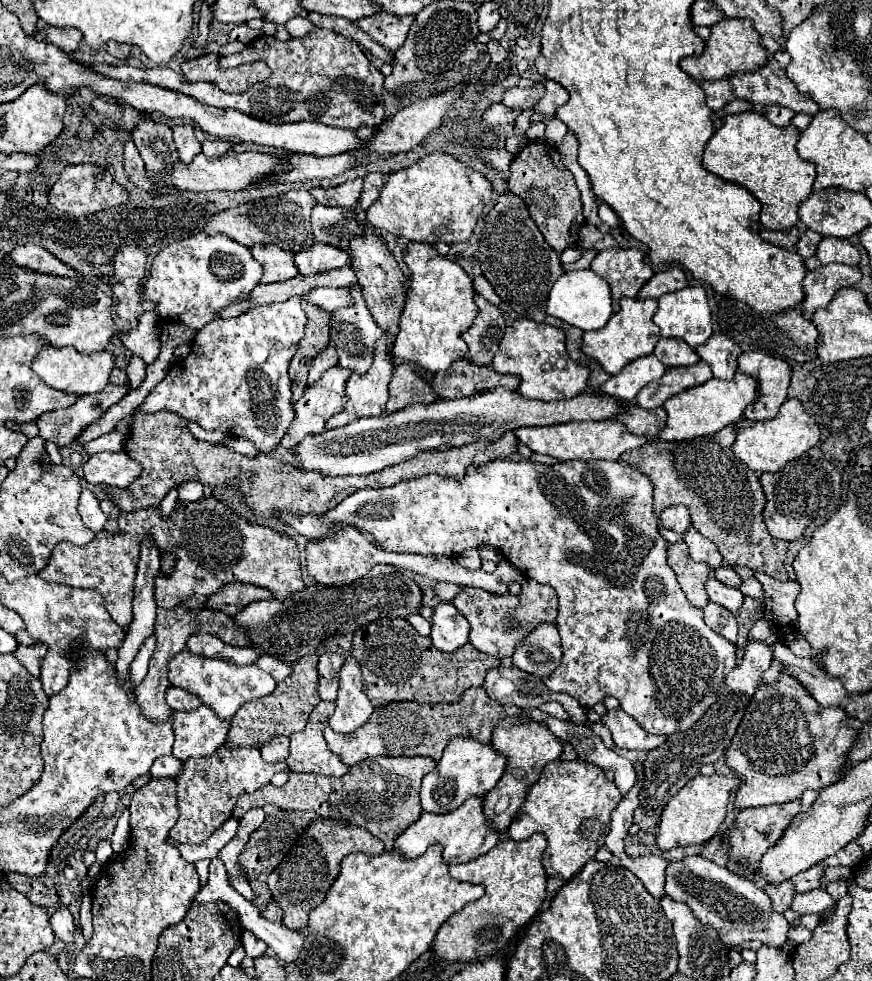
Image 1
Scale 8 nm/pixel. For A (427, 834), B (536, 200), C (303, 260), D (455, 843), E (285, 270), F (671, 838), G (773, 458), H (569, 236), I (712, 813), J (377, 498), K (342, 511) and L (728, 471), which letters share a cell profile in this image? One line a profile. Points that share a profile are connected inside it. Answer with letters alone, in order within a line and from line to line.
A D
B H
C
E
F I
G
J K
L

